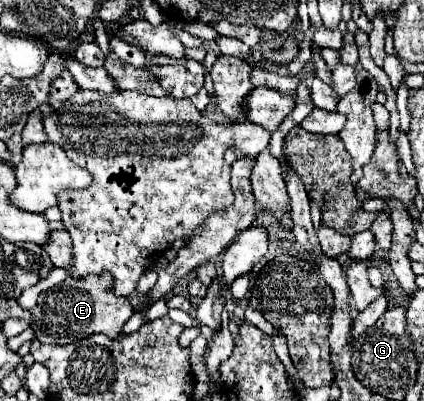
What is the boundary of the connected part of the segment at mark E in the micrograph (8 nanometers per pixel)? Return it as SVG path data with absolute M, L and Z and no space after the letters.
M109 274L101 276L85 276L71 278L61 284L45 290L37 298L37 306L33 308L33 330L35 338L43 344L59 344L67 346L73 340L81 340L91 334L105 334L107 338L117 338L125 326L125 322L133 316L133 306L127 298L111 294L113 278Z

